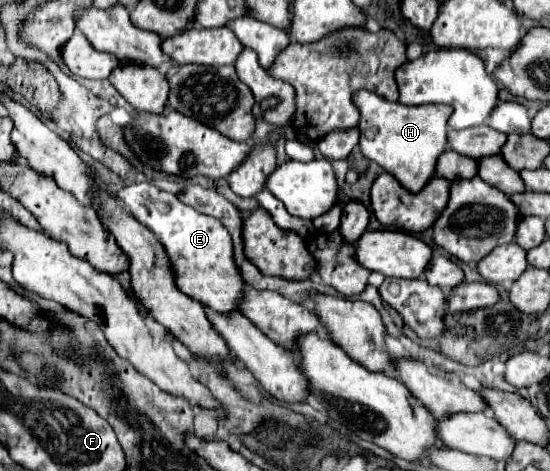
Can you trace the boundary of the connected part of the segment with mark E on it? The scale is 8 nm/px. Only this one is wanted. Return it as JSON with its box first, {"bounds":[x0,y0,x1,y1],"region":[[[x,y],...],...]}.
{"bounds":[117,183,243,313],"region":[[[135,183],[123,187],[117,199],[129,209],[129,213],[149,231],[153,231],[159,243],[165,247],[171,271],[177,287],[195,301],[207,303],[211,309],[227,313],[237,307],[243,279],[233,261],[231,235],[225,231],[219,219],[201,215],[193,207],[181,203],[173,193],[161,191],[151,183]]]}

